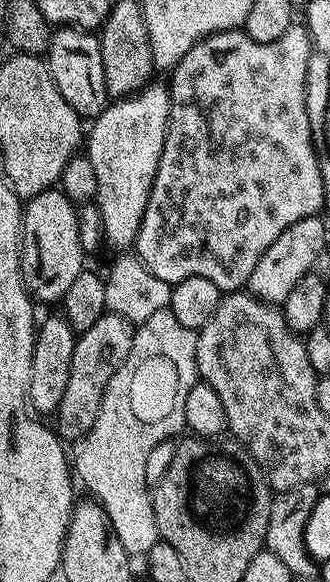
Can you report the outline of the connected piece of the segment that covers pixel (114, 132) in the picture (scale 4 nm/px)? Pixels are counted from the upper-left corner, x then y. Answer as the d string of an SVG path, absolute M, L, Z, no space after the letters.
M152 82L144 85L138 92L132 92L129 96L108 103L107 109L94 117L92 124L95 125L92 128L90 125L86 133L85 155L89 158L89 162L93 162L93 171L97 173L97 194L93 203L101 210L106 241L109 244L116 244L119 250L127 250L134 245L141 222L145 218L145 206L149 202L161 150L165 146L170 105L171 93L168 85Z

